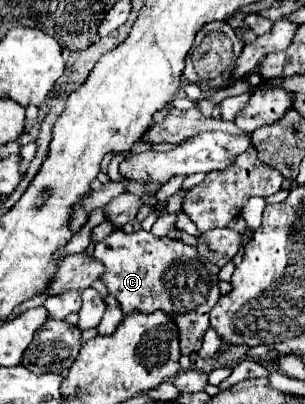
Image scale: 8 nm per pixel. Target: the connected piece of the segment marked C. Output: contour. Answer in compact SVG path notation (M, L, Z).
M119 229L119 231L113 231L105 241L95 245L93 257L99 263L103 263L105 269L101 273L101 281L105 283L109 295L117 299L123 315L129 315L133 311L139 311L145 315L155 311L165 311L171 317L171 321L177 325L181 353L191 355L201 349L203 335L209 329L209 313L221 293L217 287L219 269L213 263L207 263L207 259L203 259L195 247L189 247L183 241L173 241L169 237L155 237L153 233L143 229L135 233L125 233Z

